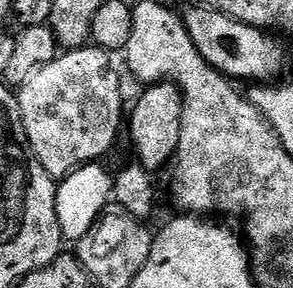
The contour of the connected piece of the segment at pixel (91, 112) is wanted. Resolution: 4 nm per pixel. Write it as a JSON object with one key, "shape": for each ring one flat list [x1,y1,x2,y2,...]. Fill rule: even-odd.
{"shape":[[82,47,80,49,71,49,62,52,51,63,47,63,47,67,43,67,43,71,36,72,35,75,21,85,17,91,17,102,20,105,21,122,24,125,26,144,32,150,37,162,43,167,43,171,47,171,47,175,54,179,60,179,71,175,79,167,91,165,100,162,101,157,105,157,113,149,113,143,117,139,117,131,123,127,123,113,121,117,121,81,113,74,113,65,109,62,110,54,104,49,96,47]]}

